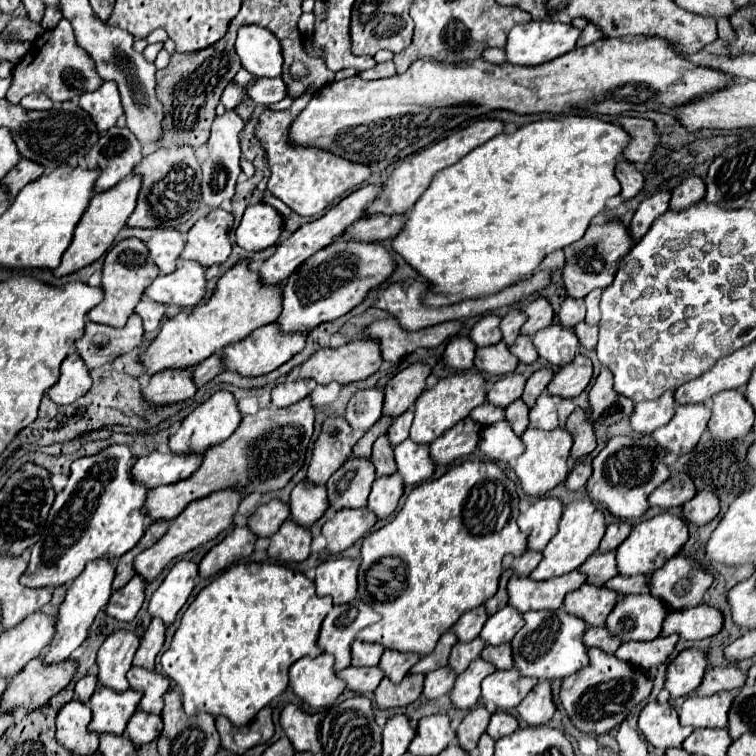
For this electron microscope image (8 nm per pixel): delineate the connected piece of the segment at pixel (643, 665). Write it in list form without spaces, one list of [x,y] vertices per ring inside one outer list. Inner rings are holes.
[[[666,636],[666,638],[656,638],[650,642],[622,642],[620,648],[616,650],[616,658],[640,668],[640,670],[650,670],[652,666],[664,664],[668,656],[674,650],[678,636]]]

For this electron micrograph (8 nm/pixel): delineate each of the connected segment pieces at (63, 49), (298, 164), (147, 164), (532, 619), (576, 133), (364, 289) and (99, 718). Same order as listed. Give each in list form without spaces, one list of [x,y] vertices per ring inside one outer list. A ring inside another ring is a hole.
[[[62,18],[56,28],[46,30],[40,38],[34,40],[34,46],[28,50],[28,54],[16,64],[12,74],[12,86],[6,94],[6,98],[12,104],[18,104],[24,96],[42,92],[46,94],[54,104],[62,104],[66,100],[72,100],[84,92],[92,92],[102,84],[96,66],[92,64],[92,58],[84,48],[76,44],[72,24]]]
[[[302,94],[294,100],[288,110],[274,112],[264,110],[260,114],[260,124],[256,128],[256,136],[260,138],[266,154],[268,154],[268,192],[288,204],[300,216],[318,216],[322,214],[336,198],[340,198],[346,190],[362,186],[370,178],[370,168],[338,158],[330,152],[318,148],[298,148],[288,142],[288,128],[292,120],[300,114],[300,110],[308,104],[312,94]]]
[[[172,146],[158,148],[156,152],[142,158],[142,162],[134,168],[134,172],[142,174],[142,190],[138,198],[138,206],[128,218],[128,226],[142,228],[160,228],[160,226],[178,226],[200,208],[200,180],[202,170],[198,166],[196,154],[188,146]]]
[[[538,610],[538,612],[526,612],[524,614],[524,626],[518,630],[518,634],[512,638],[512,656],[514,656],[514,668],[522,676],[530,676],[536,680],[554,680],[554,678],[566,678],[578,672],[588,664],[588,650],[582,644],[582,636],[586,632],[586,624],[560,610]]]
[[[568,114],[530,122],[514,134],[500,134],[442,170],[412,206],[406,226],[392,242],[394,250],[432,284],[424,302],[444,306],[496,294],[512,286],[516,278],[532,274],[548,254],[580,240],[592,218],[606,208],[606,200],[620,192],[614,168],[628,140],[632,136],[624,134],[618,124]]]
[[[336,240],[324,250],[310,256],[284,284],[282,314],[276,320],[282,332],[312,330],[322,322],[336,320],[348,314],[352,308],[362,304],[370,290],[384,284],[398,268],[390,250],[380,242],[356,242],[356,240]]]
[[[98,686],[94,696],[90,698],[90,710],[92,710],[92,722],[88,726],[90,732],[96,734],[116,734],[120,736],[130,720],[130,716],[136,712],[140,702],[140,692],[126,690],[126,692],[112,692],[108,688]]]

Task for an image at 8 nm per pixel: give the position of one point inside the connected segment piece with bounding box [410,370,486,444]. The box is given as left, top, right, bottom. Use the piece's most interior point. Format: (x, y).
(437, 409)

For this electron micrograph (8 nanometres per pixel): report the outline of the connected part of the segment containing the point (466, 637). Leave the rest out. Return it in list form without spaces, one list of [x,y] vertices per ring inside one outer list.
[[[478,606],[466,614],[460,616],[460,620],[452,626],[452,632],[456,634],[458,642],[472,642],[474,638],[478,638],[484,622],[488,620],[484,606]]]

